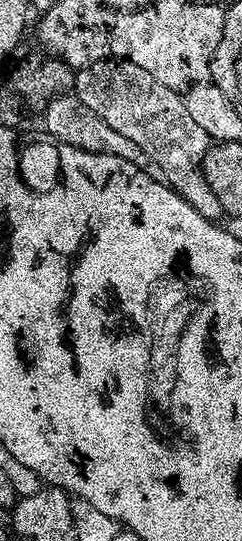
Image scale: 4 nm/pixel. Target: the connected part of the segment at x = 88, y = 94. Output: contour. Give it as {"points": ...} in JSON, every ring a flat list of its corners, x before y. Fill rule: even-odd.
{"points":[[101,58,90,66,82,66,76,71,73,88,79,100,95,112,102,120,107,120,119,136,127,136,151,160,159,171,160,177,173,189,199,216,217,222,223,211,211,184,207,184,203,172,203,160,207,156,211,139,185,107,185,99,178,91,159,84,151,72,138,68,136,64,125,62,121,58]]}

